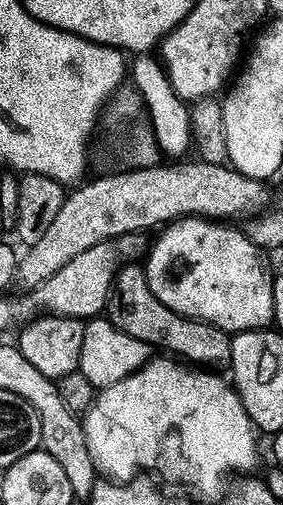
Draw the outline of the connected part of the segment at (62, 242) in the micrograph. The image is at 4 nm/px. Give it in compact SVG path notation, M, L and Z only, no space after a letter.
M186 161L171 162L171 167L157 165L125 169L113 174L102 173L96 177L99 179L92 181L90 179L75 186L67 194L64 205L60 205L60 213L56 213L56 218L53 219L52 226L44 233L44 237L40 237L40 241L29 244L21 252L18 261L17 286L19 288L22 286L23 292L35 291L40 284L48 281L48 277L52 277L52 273L56 273L64 265L68 265L68 261L72 261L72 257L79 256L84 250L90 249L106 239L114 239L122 234L134 232L146 233L149 232L149 227L158 229L183 217L205 217L211 221L230 221L233 220L230 219L233 215L254 217L267 206L267 184L263 180L241 175L226 163L212 165L201 161L184 162Z

